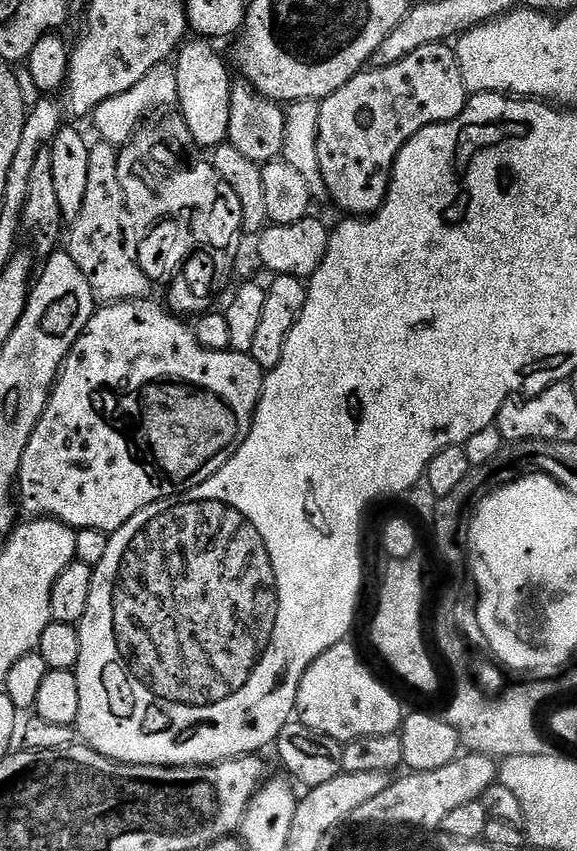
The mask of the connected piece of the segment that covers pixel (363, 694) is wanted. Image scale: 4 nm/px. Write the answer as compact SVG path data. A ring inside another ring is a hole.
M341 642L323 652L306 670L298 686L295 715L310 730L347 742L399 733L406 712L400 709L395 694L360 661L348 642Z

